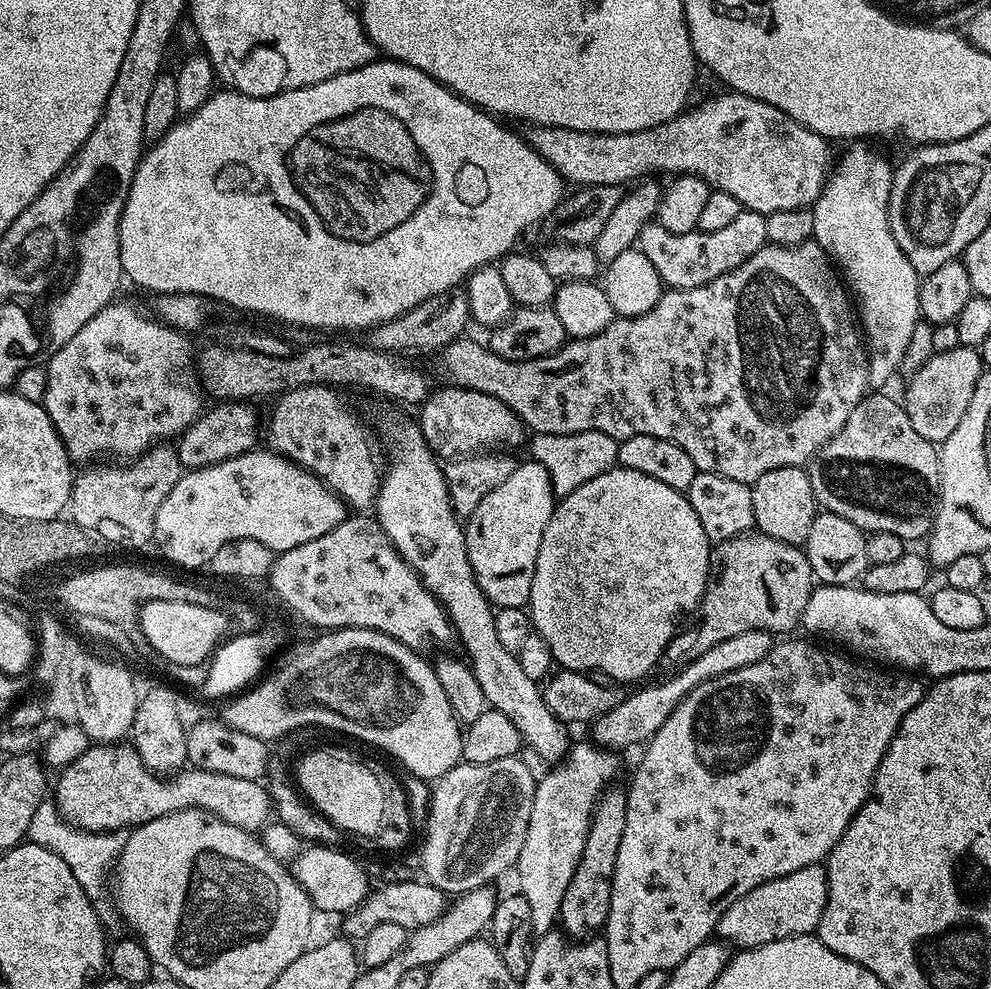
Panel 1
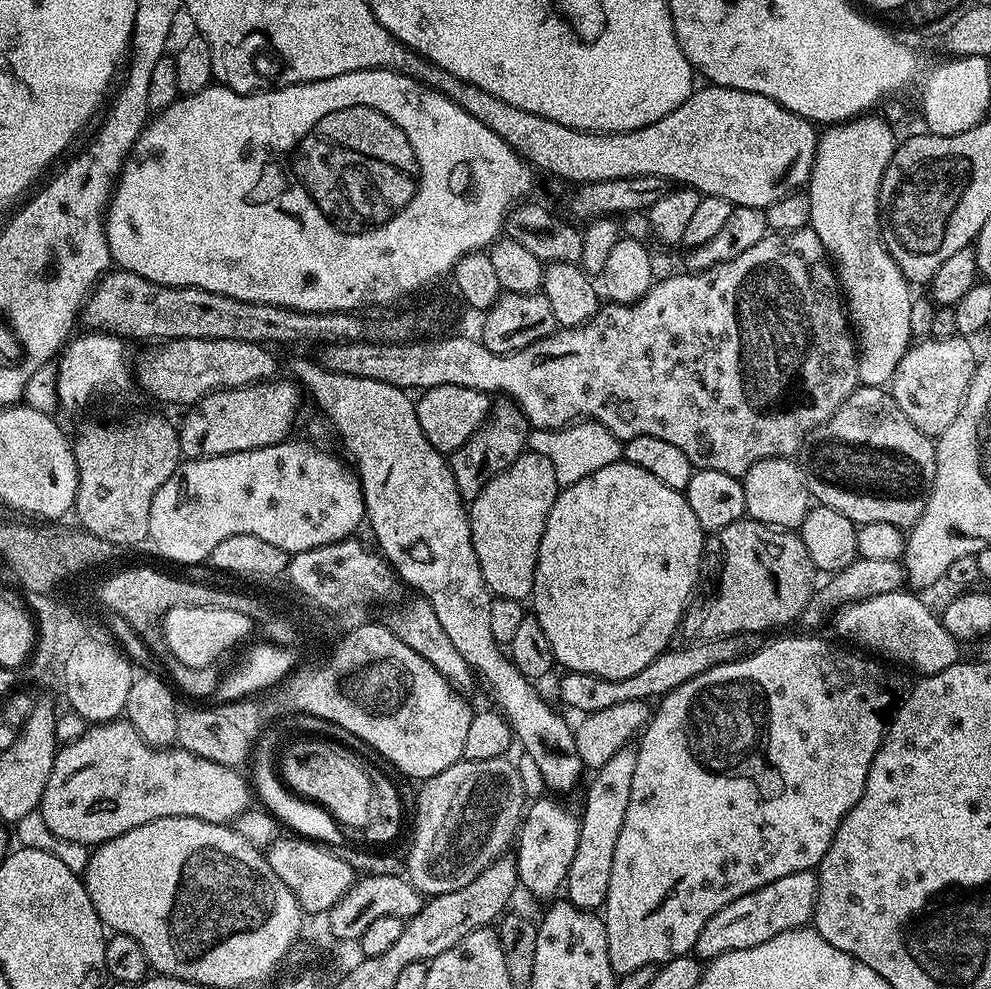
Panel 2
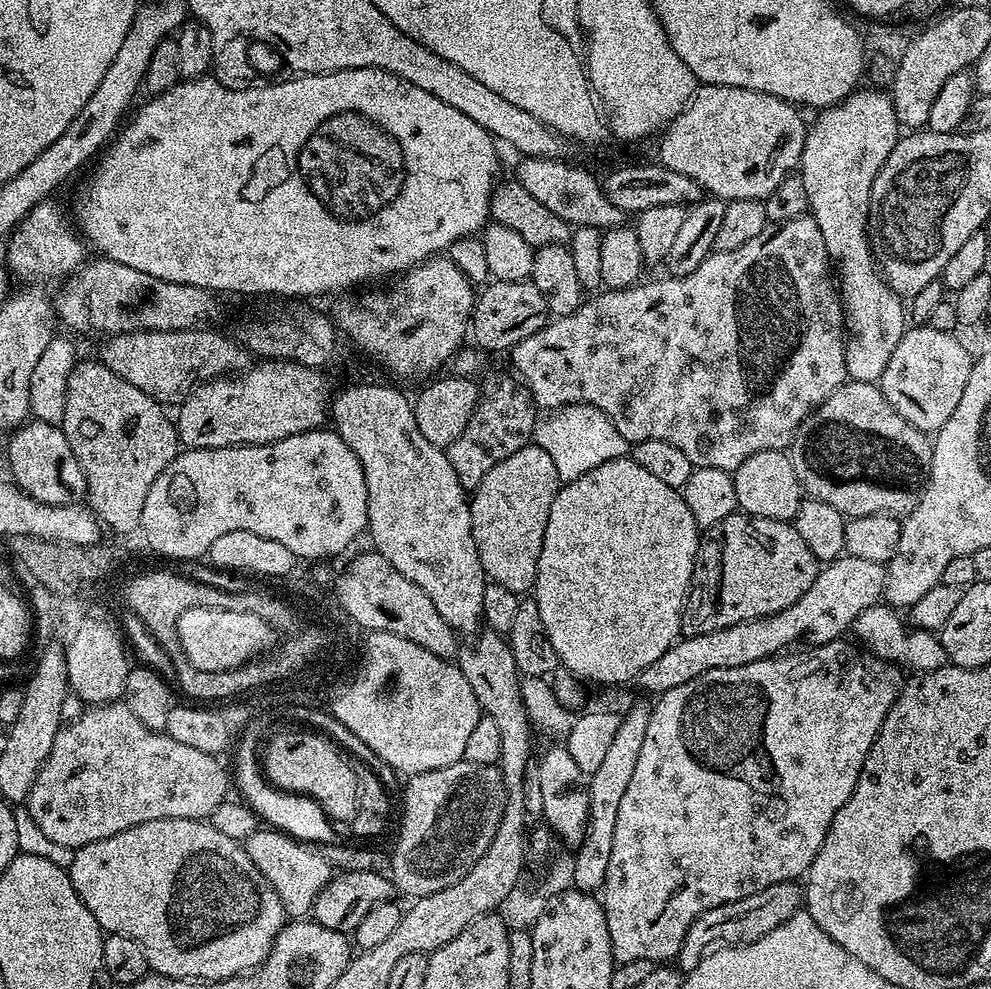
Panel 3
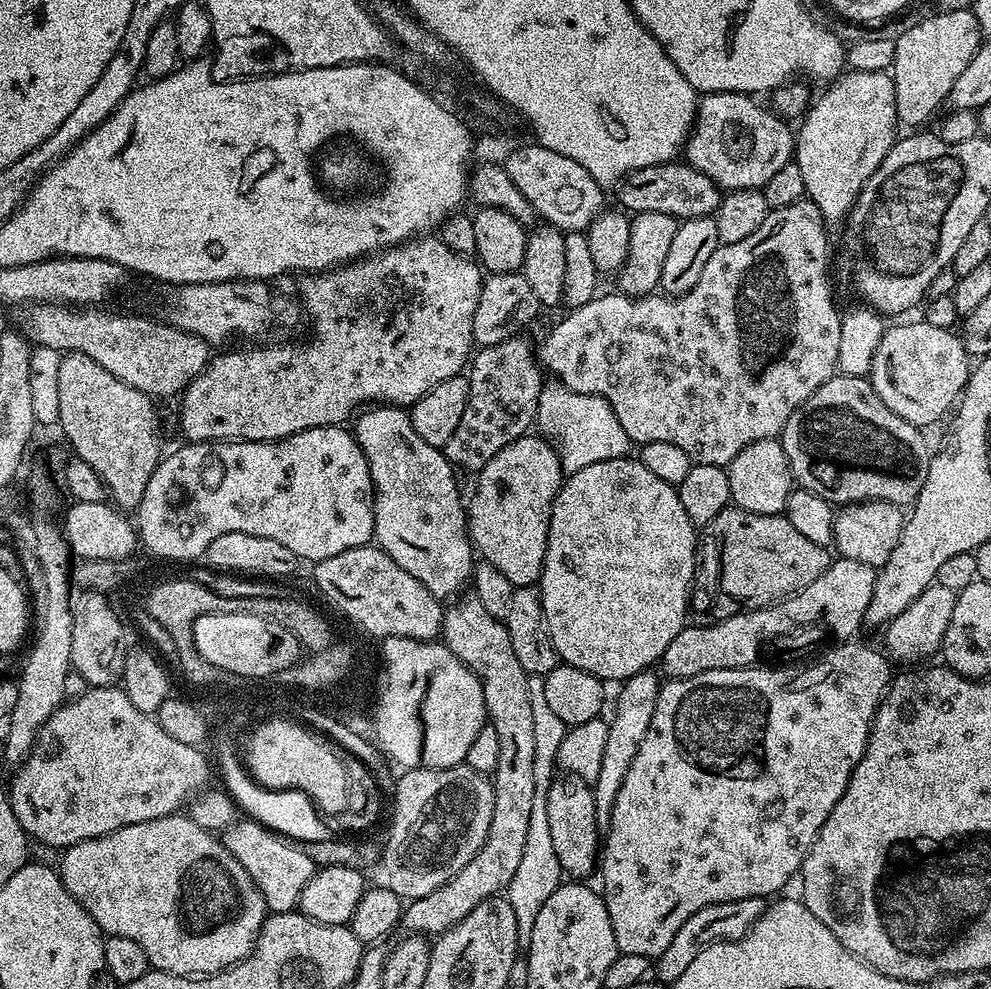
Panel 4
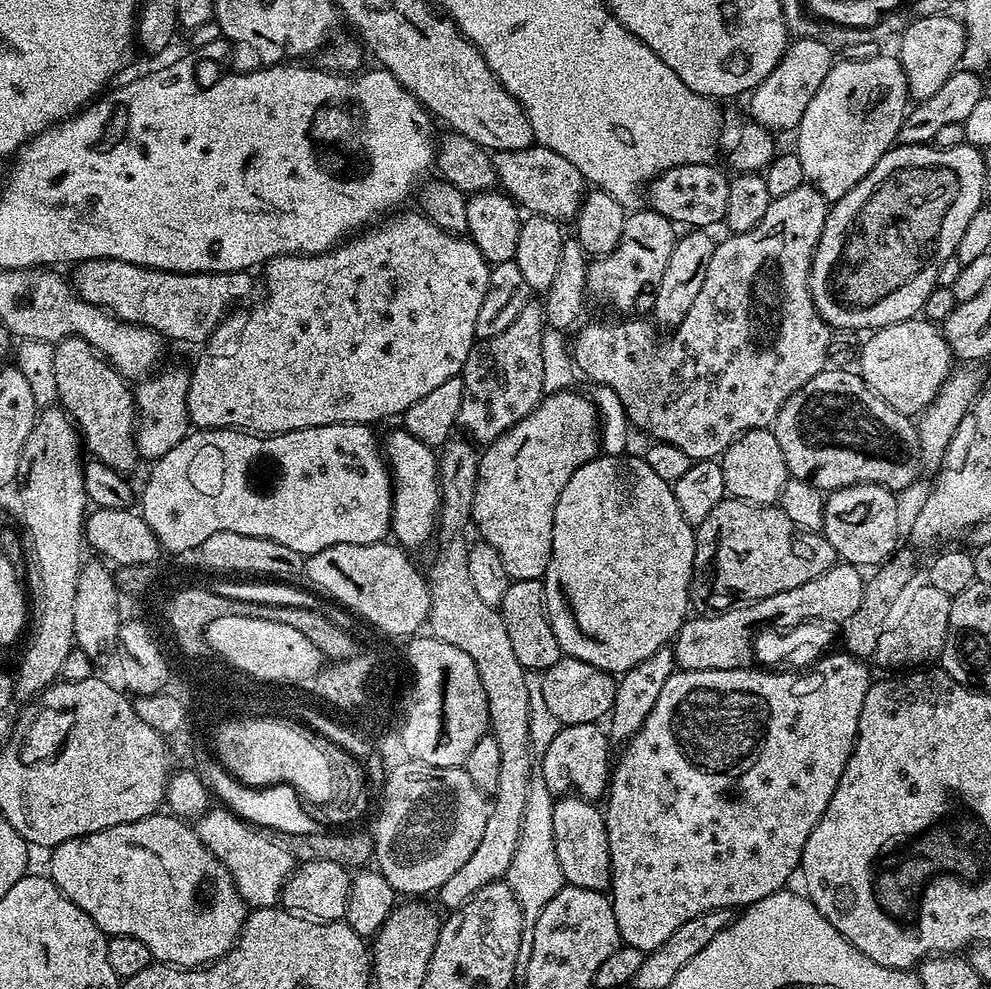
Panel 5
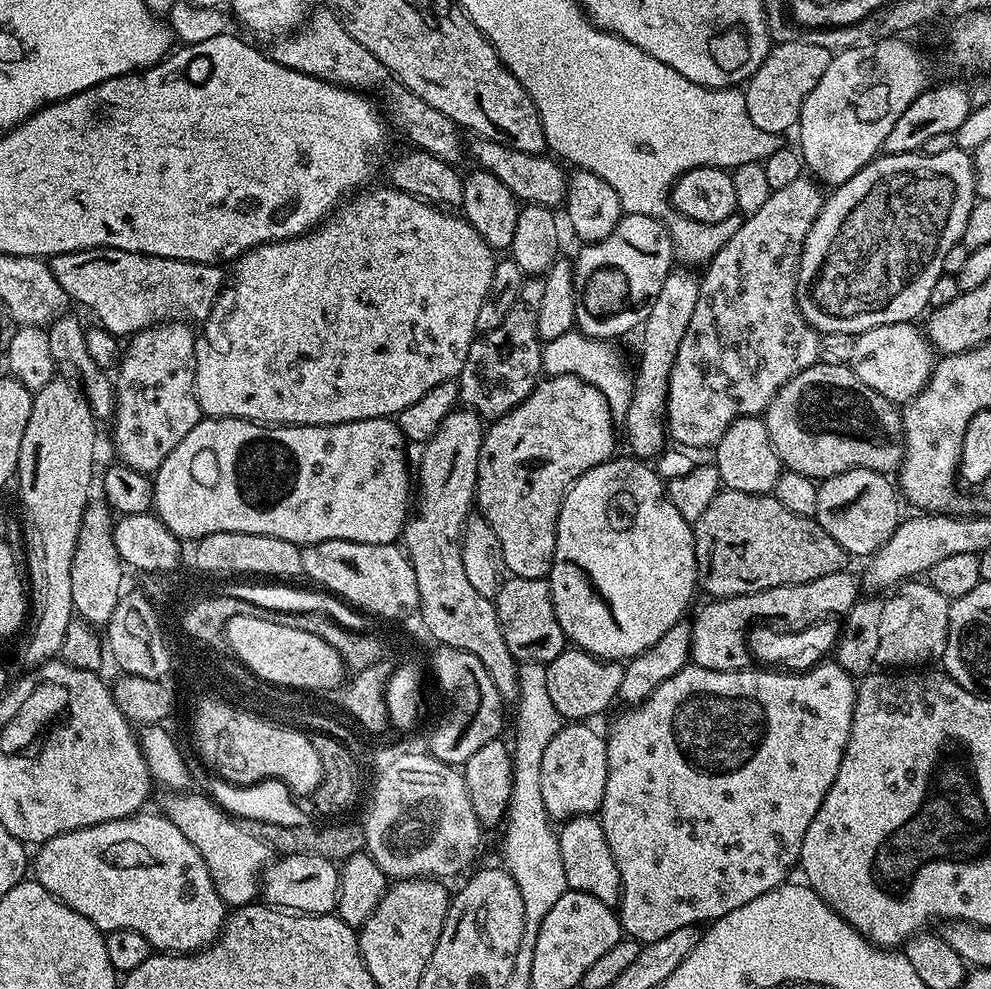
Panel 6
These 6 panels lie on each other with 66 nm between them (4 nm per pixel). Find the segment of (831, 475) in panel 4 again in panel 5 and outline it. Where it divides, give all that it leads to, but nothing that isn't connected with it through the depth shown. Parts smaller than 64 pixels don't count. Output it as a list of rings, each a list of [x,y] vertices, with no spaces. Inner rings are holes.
[[[825,367],[824,371],[814,374],[810,382],[806,382],[798,390],[794,390],[784,405],[778,410],[775,424],[771,425],[770,431],[778,438],[778,446],[782,446],[782,458],[786,458],[788,475],[793,480],[805,480],[825,493],[835,492],[838,488],[845,488],[850,484],[881,484],[883,488],[891,488],[893,492],[903,493],[903,488],[908,488],[916,480],[916,471],[922,467],[920,458],[920,439],[916,433],[916,424],[909,417],[904,416],[894,406],[887,404],[885,400],[864,381],[864,377],[855,371],[847,372],[844,368]]]

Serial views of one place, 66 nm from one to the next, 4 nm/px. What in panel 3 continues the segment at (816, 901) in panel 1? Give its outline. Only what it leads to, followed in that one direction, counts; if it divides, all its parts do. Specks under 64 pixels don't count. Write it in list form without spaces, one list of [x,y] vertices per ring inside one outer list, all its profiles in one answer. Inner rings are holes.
[[[796,882],[766,886],[766,890],[758,890],[758,894],[746,894],[746,898],[738,898],[738,902],[726,902],[722,906],[708,908],[686,930],[686,938],[682,938],[682,946],[674,958],[675,963],[681,973],[690,973],[711,952],[758,942],[758,938],[789,920],[801,908],[802,888]]]

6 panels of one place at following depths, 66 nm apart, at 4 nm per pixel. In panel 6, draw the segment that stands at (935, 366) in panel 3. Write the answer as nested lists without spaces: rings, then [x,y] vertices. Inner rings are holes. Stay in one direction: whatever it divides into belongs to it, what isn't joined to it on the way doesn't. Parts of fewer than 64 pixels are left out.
[[[915,323],[887,324],[859,333],[851,341],[846,363],[870,390],[893,402],[912,400],[926,386],[932,373],[934,349]],[[917,328],[917,329],[916,329]],[[853,343],[853,344],[852,344]],[[900,400],[900,401],[899,401]]]

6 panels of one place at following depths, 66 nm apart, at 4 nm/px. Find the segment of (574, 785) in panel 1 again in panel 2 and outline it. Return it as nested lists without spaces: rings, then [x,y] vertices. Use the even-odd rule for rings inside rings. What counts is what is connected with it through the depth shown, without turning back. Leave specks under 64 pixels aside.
[[[548,798],[548,799],[552,800],[536,800],[533,802],[533,804],[531,801],[531,803],[527,805],[524,818],[523,820],[521,820],[520,827],[518,829],[518,843],[515,845],[514,848],[514,855],[516,858],[516,869],[518,870],[518,874],[520,875],[519,887],[523,889],[523,891],[525,888],[526,891],[533,892],[533,894],[536,895],[538,899],[544,900],[543,902],[551,901],[553,897],[557,895],[557,893],[555,894],[555,892],[557,891],[559,893],[561,891],[564,879],[568,877],[568,871],[570,870],[570,862],[574,862],[574,850],[578,850],[578,834],[580,833],[580,822],[577,813],[575,811],[567,812],[567,810],[564,809],[563,806],[560,805],[558,801],[556,801],[559,799],[556,798]]]

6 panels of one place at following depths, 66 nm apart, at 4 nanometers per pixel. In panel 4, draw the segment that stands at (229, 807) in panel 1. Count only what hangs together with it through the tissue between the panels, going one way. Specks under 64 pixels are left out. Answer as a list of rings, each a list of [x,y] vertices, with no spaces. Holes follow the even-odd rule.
[[[89,687],[88,691],[81,696],[69,699],[56,709],[56,713],[44,723],[44,729],[40,731],[40,738],[36,742],[36,747],[28,753],[28,757],[15,769],[15,772],[17,771],[16,777],[13,778],[12,784],[10,783],[8,788],[8,798],[12,802],[14,818],[18,818],[22,830],[27,832],[29,837],[32,837],[35,841],[38,839],[44,844],[49,844],[52,848],[63,850],[83,840],[110,834],[127,824],[150,822],[154,818],[179,813],[208,784],[206,782],[208,780],[208,766],[210,770],[210,760],[205,753],[204,757],[200,751],[201,749],[197,745],[178,742],[178,738],[170,738],[170,734],[166,734],[166,730],[162,730],[159,719],[153,718],[147,712],[138,710],[138,706],[134,706],[134,702],[130,702],[130,698],[124,693],[123,687]]]

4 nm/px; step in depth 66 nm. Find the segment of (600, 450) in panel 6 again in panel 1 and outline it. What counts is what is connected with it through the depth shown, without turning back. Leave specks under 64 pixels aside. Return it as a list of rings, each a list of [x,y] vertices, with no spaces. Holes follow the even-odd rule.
[[[531,458],[517,463],[514,474],[506,478],[478,502],[478,510],[466,517],[464,537],[466,538],[466,554],[470,558],[470,566],[474,570],[474,578],[486,594],[486,598],[496,608],[524,608],[530,598],[530,590],[534,586],[534,566],[538,566],[538,546],[542,542],[542,534],[546,534],[546,522],[550,522],[550,514],[554,514],[558,497],[552,488],[546,466]]]

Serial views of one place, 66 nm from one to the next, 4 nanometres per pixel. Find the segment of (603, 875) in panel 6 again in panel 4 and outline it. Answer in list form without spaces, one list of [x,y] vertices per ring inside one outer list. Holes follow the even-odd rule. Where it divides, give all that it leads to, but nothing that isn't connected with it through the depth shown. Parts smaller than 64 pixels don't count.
[[[564,772],[553,775],[552,785],[546,794],[546,819],[550,822],[550,838],[554,841],[554,854],[558,854],[558,862],[565,873],[572,878],[588,878],[597,871],[598,857],[602,852],[602,826],[596,821],[596,803],[592,793],[592,785],[578,774]]]

